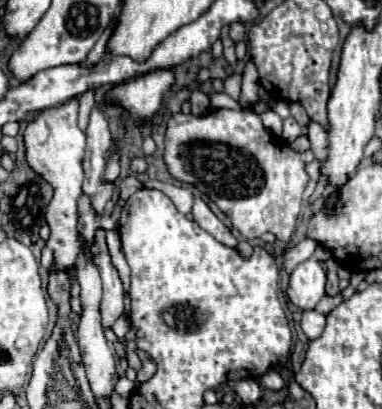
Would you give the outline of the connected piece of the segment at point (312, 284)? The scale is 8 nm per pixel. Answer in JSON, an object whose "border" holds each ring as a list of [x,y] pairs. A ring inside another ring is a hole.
{"border":[[[317,248],[315,254],[301,262],[289,280],[287,296],[299,310],[313,310],[317,302],[325,296],[325,272],[321,262],[329,258],[331,252],[325,248]]]}

